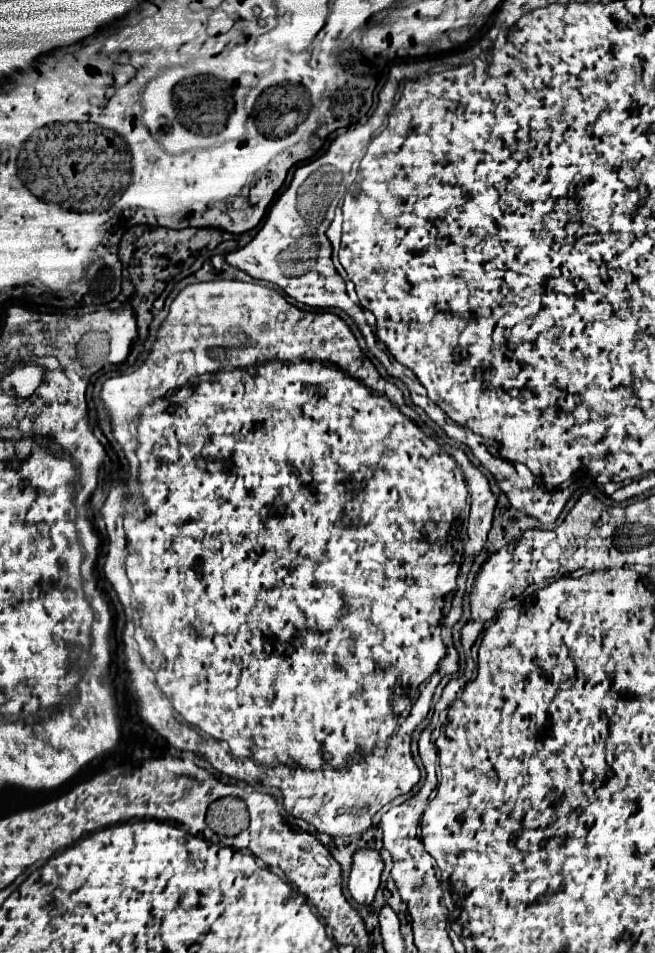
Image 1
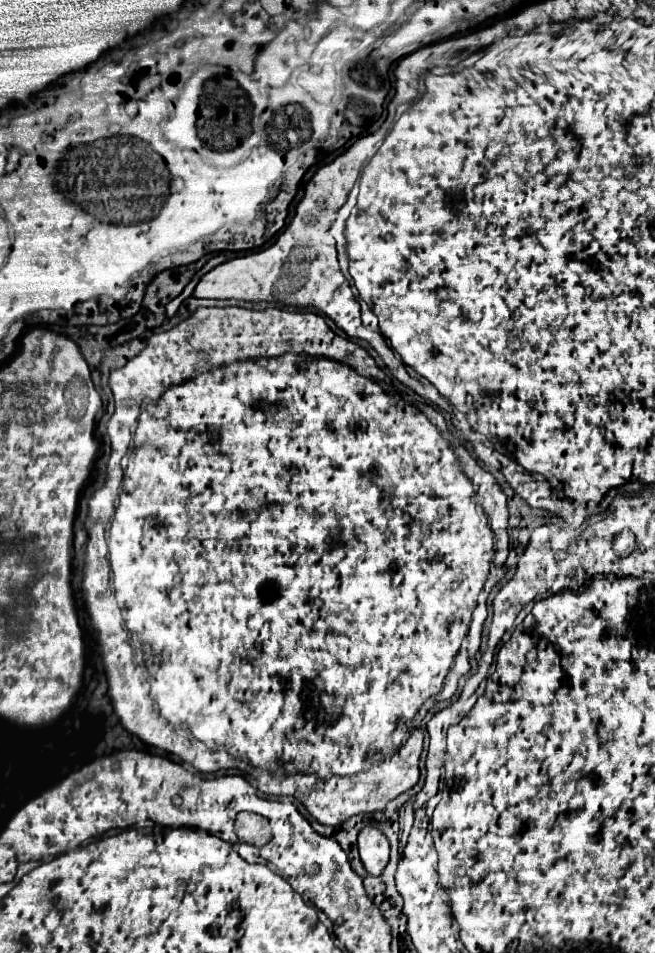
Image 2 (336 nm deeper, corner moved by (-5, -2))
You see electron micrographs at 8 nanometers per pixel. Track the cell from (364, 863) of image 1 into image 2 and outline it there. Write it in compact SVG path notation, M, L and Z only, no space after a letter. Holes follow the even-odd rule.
M365 826L359 832L359 856L365 866L365 870L371 876L383 874L387 862L389 862L389 842L383 832L379 832L373 826Z

